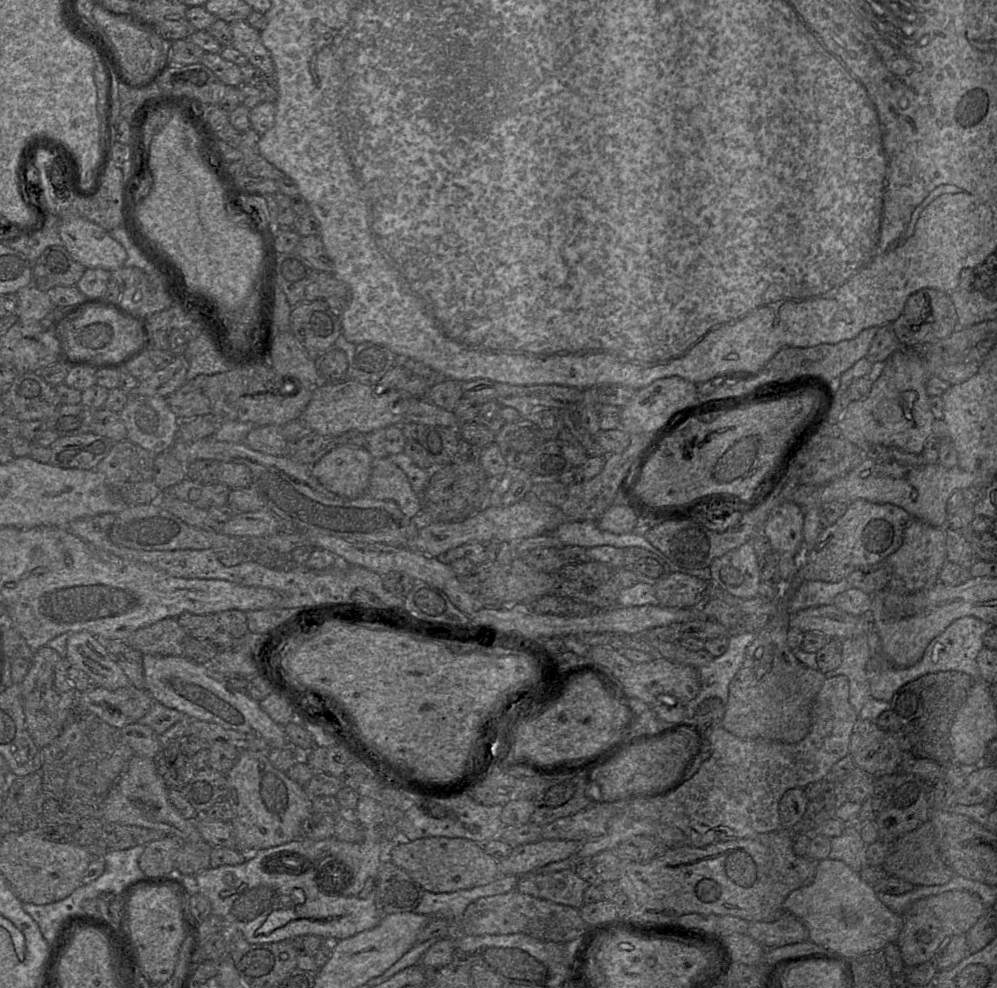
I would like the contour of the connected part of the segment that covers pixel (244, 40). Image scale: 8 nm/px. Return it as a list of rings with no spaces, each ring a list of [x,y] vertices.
[[[246,20],[230,23],[232,46],[243,53],[249,63],[259,68],[264,75],[274,75],[274,62],[261,40],[261,31]]]

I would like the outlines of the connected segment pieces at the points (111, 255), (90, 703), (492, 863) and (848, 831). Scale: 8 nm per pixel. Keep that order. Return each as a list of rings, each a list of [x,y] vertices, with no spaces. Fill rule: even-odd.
[[[62,216],[59,222],[61,243],[85,268],[112,272],[124,266],[125,248],[101,226],[81,216]]]
[[[133,685],[116,690],[98,686],[78,693],[78,700],[87,711],[118,729],[137,722],[154,702],[146,690],[137,689]]]
[[[441,836],[420,838],[413,841],[396,841],[391,862],[404,870],[424,891],[450,893],[486,885],[499,876],[496,859],[488,855],[483,845],[465,838]]]
[[[846,824],[842,834],[831,838],[829,859],[841,860],[856,872],[860,872],[866,863],[867,844],[863,841],[859,826]]]

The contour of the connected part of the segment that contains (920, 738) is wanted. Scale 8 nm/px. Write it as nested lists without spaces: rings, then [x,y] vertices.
[[[941,671],[923,675],[895,692],[890,710],[901,723],[901,730],[908,735],[912,751],[938,762],[954,761],[950,730],[975,681],[963,672]]]

